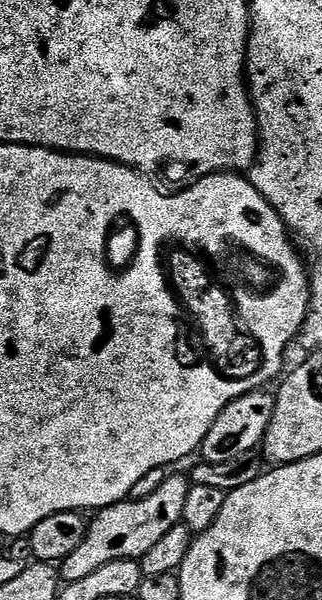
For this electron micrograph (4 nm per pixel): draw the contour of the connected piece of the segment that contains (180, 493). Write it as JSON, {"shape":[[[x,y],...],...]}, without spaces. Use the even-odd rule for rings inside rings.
{"shape":[[[185,475],[170,476],[151,496],[146,496],[143,500],[127,498],[118,504],[109,504],[106,508],[101,509],[95,515],[98,517],[89,521],[84,534],[84,542],[80,542],[80,546],[76,546],[76,550],[72,550],[72,554],[68,554],[68,558],[61,561],[61,579],[67,584],[80,582],[80,578],[88,578],[88,574],[96,574],[96,570],[100,570],[100,566],[108,566],[108,562],[120,562],[121,560],[141,561],[142,556],[148,554],[148,550],[152,550],[152,546],[156,546],[156,542],[160,542],[160,538],[164,538],[164,534],[168,534],[168,530],[172,530],[172,526],[182,523],[184,501],[188,499],[188,490],[191,486],[189,479]]]}

